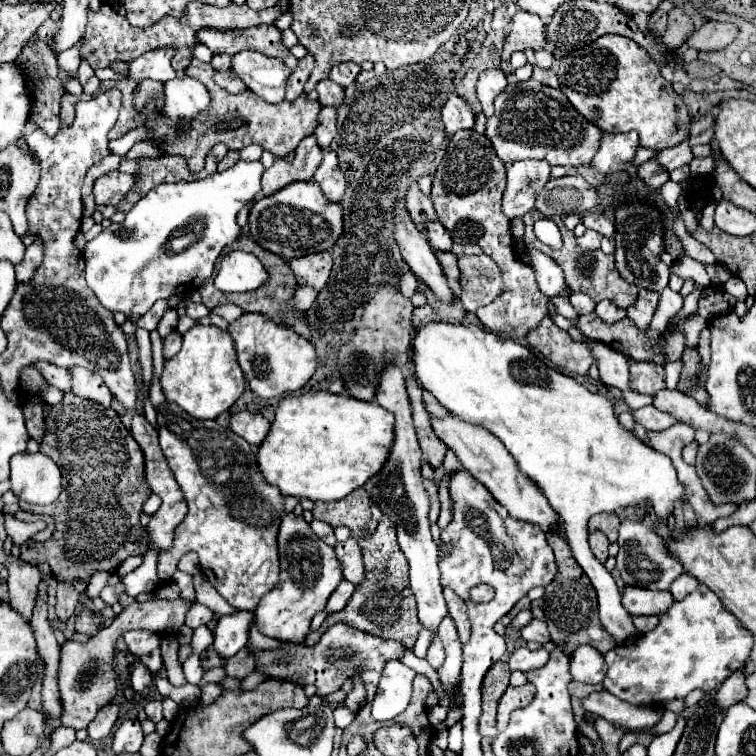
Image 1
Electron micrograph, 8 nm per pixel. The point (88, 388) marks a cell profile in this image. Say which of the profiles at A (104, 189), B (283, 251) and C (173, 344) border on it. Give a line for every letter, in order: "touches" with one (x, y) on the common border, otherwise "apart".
A: apart
B: apart
C: apart

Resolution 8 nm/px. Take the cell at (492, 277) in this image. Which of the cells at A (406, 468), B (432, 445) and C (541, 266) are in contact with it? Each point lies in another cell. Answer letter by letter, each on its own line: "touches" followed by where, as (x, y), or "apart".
A: apart
B: apart
C: apart

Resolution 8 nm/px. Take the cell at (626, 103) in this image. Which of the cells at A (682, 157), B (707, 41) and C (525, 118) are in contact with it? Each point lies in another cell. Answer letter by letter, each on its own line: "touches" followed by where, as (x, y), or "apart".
A: touches (673, 145)
B: apart
C: touches (579, 111)

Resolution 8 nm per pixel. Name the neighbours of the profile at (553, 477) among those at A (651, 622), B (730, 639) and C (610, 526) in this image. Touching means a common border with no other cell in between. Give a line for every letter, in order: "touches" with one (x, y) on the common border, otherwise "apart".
A: touches (635, 626)
B: touches (630, 643)
C: touches (598, 513)

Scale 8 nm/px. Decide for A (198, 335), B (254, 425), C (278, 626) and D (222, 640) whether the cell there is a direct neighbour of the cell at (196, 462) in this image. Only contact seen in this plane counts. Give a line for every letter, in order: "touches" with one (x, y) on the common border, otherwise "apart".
A: touches (187, 412)
B: touches (242, 437)
C: touches (278, 562)
D: touches (243, 609)

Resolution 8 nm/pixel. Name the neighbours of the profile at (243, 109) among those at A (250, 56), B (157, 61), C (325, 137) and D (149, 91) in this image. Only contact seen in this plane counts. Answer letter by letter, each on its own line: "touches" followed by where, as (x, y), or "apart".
A: touches (263, 98)
B: touches (132, 79)
C: touches (317, 118)
D: touches (146, 101)

